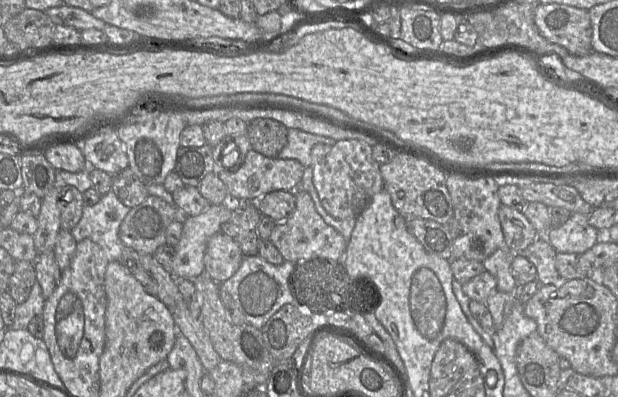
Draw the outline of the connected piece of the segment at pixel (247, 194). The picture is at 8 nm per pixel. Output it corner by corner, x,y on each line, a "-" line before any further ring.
251,149
245,157
243,164
238,171
231,172
227,168
218,172
218,177
223,181
228,190
228,202
257,202
264,195
273,191
289,191
295,195
302,189
302,176
305,167
296,159
273,159
263,156
262,154

